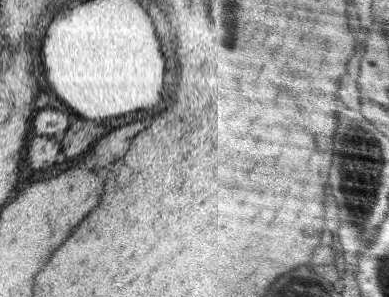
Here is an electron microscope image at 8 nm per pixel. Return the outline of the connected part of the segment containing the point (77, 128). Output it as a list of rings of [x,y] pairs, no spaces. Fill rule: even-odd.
[[[85,119],[71,121],[69,129],[59,141],[62,153],[65,153],[69,159],[85,153],[95,143],[95,139],[99,139],[103,135],[101,131],[103,129],[95,121],[85,121]]]

